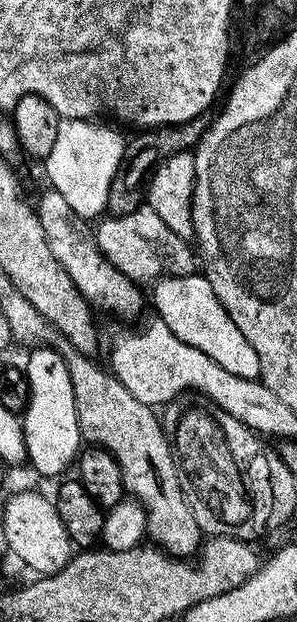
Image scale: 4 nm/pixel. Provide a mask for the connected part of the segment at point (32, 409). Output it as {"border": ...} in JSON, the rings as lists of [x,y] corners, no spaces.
{"border":[[[37,347],[23,363],[29,384],[29,402],[23,414],[26,455],[37,473],[45,477],[60,478],[65,468],[76,462],[82,448],[83,438],[75,411],[75,391],[71,387],[69,368],[56,349]]]}

